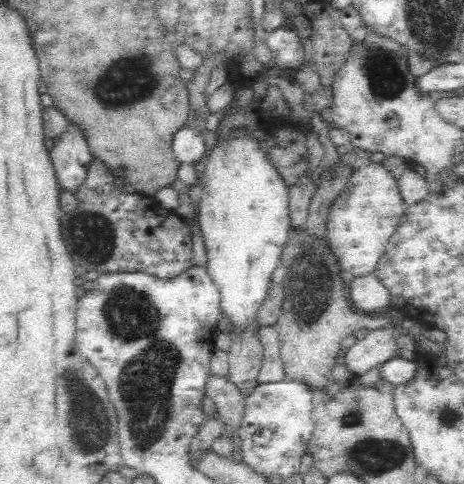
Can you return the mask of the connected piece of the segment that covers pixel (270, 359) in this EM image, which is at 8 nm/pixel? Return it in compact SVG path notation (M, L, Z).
M276 325L259 327L262 341L262 365L258 369L257 384L277 383L285 378L284 362L280 357L278 332Z

